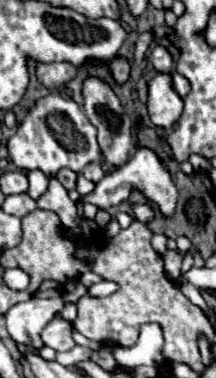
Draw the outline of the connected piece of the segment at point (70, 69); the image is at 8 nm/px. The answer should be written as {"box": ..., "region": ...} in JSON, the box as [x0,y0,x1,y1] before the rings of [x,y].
{"box":[36,63,80,89],"region":[[[36,63],[36,77],[44,87],[54,89],[74,79],[78,69],[80,67],[70,63]]]}

